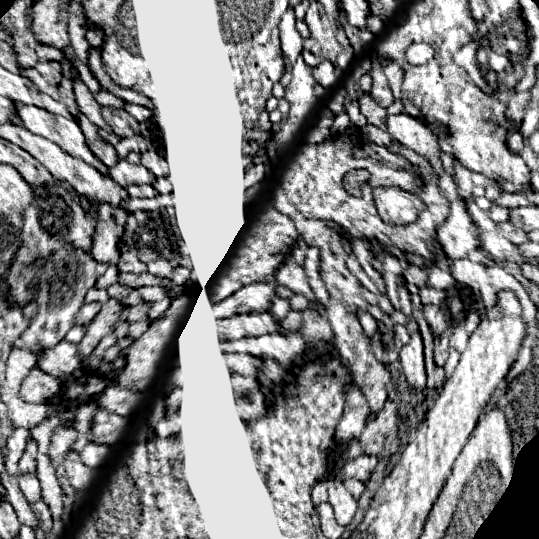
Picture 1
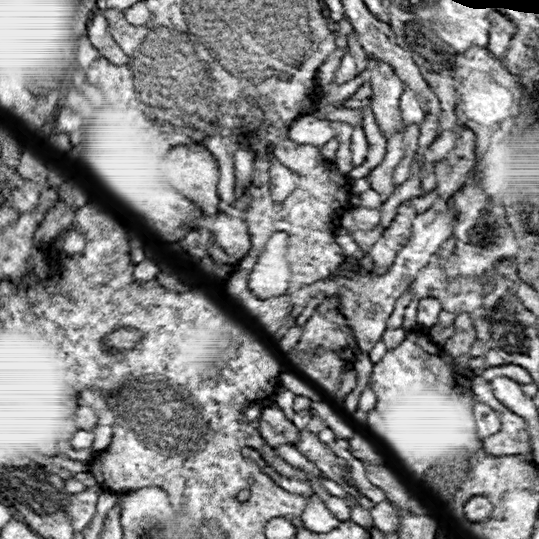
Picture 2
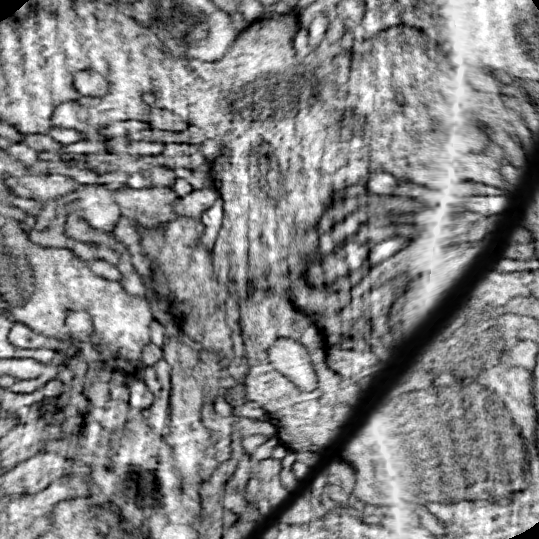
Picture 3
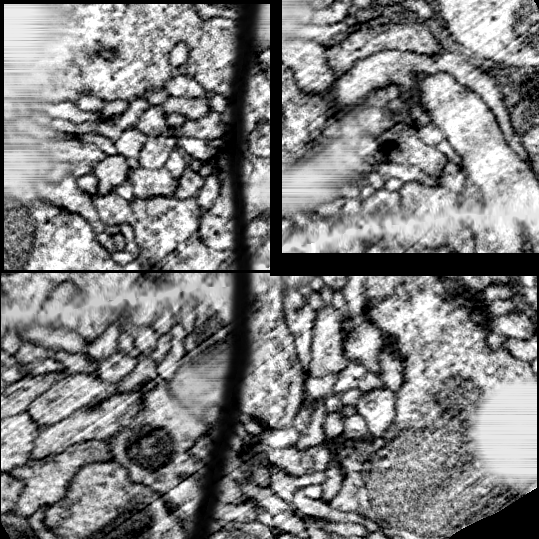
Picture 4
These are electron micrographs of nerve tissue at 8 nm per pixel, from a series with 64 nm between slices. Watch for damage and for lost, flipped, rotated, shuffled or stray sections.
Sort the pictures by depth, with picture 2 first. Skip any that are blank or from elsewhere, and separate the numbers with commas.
2, 3, 4, 1

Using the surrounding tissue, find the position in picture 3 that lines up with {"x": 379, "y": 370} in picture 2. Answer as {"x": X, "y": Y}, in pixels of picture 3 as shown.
{"x": 143, "y": 316}

